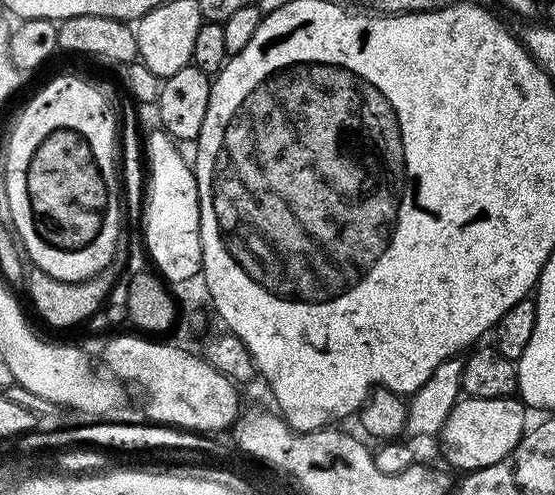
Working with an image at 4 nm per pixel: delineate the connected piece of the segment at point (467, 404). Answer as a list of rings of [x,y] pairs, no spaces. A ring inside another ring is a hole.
[[[462,397],[451,408],[447,424],[441,429],[439,441],[445,449],[445,458],[460,472],[487,468],[499,464],[514,448],[520,444],[521,435],[527,429],[525,423],[527,407],[516,397],[483,400],[482,398]]]

